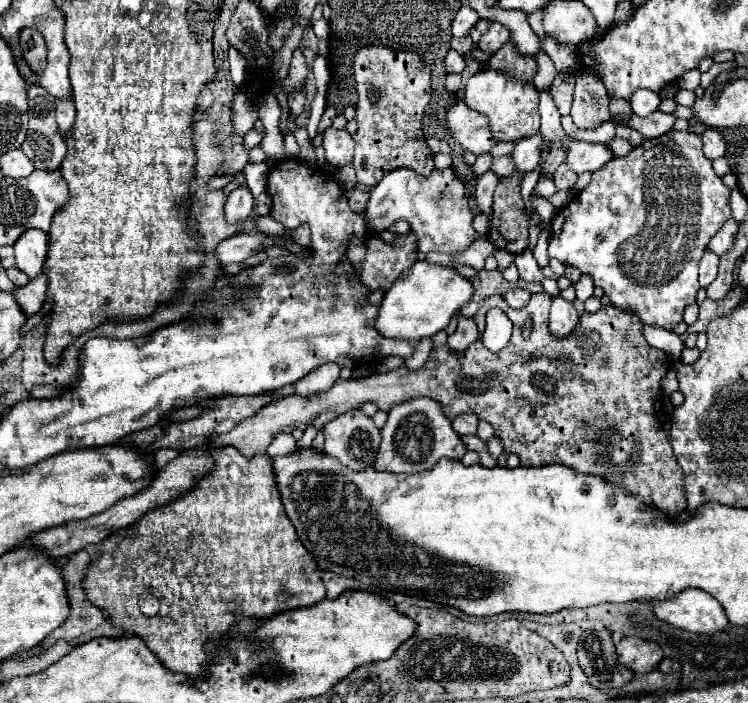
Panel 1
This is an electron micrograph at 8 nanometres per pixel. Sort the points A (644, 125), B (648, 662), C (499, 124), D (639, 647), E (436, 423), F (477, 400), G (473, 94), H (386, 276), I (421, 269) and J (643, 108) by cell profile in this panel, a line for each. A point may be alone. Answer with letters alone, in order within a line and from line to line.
A
B D
C G
E
F
H
I
J

